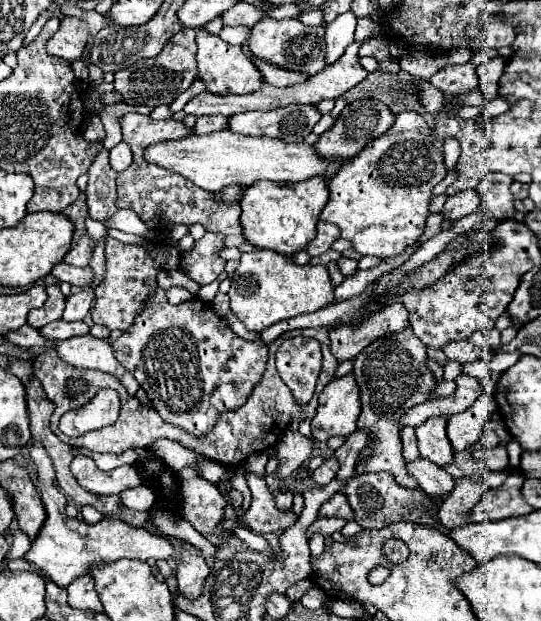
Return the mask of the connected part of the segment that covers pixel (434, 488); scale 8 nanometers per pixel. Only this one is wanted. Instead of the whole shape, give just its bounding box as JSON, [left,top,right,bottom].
[407,458,455,496]

